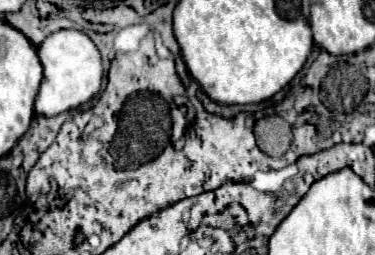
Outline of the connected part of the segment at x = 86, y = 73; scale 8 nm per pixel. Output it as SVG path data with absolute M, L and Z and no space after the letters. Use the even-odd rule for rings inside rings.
M58 30L38 46L38 58L44 66L44 78L36 96L34 110L42 116L56 116L74 110L98 94L102 84L102 58L96 44L80 30Z

